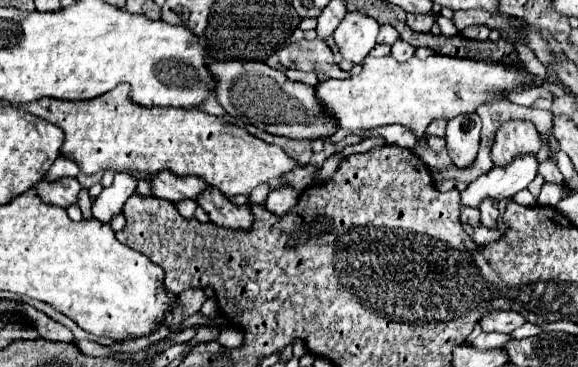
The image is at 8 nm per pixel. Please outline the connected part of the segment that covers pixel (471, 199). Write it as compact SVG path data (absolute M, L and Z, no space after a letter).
M523 156L505 168L491 168L461 192L459 204L479 208L485 198L509 200L529 186L529 182L535 178L537 166L539 162L535 156Z

